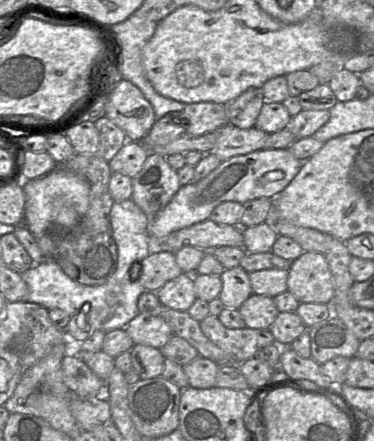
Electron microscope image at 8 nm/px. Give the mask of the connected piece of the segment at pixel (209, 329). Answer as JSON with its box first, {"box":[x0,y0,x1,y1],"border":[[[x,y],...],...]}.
{"box":[200,314,275,364],"border":[[[211,314],[200,322],[200,327],[204,335],[230,354],[237,364],[255,357],[260,349],[275,342],[269,329],[227,328]]]}

